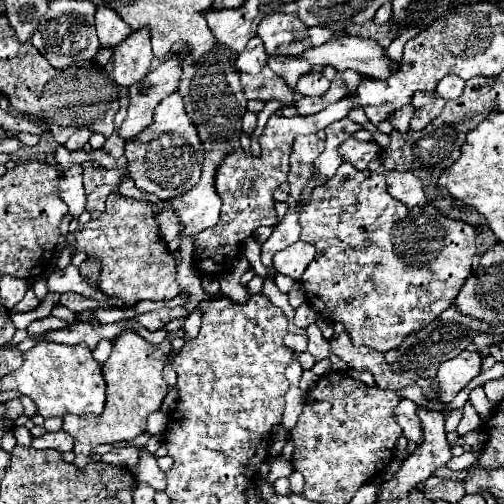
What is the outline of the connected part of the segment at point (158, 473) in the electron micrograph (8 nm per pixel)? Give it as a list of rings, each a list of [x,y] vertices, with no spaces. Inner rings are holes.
[[[141,449],[139,463],[133,469],[133,475],[137,481],[147,481],[155,491],[165,491],[167,487],[165,473],[157,467],[157,459],[147,449]]]

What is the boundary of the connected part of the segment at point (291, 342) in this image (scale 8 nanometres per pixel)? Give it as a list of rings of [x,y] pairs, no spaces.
[[[287,333],[285,335],[285,345],[289,349],[293,349],[295,353],[301,353],[307,347],[307,337],[305,335],[295,335],[295,333]]]

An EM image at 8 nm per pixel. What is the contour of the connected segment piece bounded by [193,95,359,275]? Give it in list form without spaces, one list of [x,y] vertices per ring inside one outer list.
[[[357,95],[343,97],[341,101],[329,105],[327,109],[323,109],[321,113],[311,115],[311,117],[284,117],[273,114],[267,121],[258,140],[261,147],[261,157],[253,157],[251,153],[237,149],[235,153],[231,153],[231,157],[223,159],[223,165],[217,169],[217,175],[215,175],[217,193],[223,199],[221,219],[215,227],[203,231],[195,239],[193,259],[195,259],[195,265],[199,271],[209,273],[209,275],[217,275],[217,273],[227,271],[233,265],[233,261],[239,257],[241,243],[245,241],[247,235],[251,235],[261,225],[269,225],[269,227],[277,225],[277,215],[275,215],[275,207],[273,207],[275,205],[273,191],[279,187],[279,183],[287,181],[289,153],[291,153],[291,143],[293,143],[295,135],[321,131],[327,125],[331,125],[333,121],[347,117],[347,113],[355,107],[357,101],[359,101]]]

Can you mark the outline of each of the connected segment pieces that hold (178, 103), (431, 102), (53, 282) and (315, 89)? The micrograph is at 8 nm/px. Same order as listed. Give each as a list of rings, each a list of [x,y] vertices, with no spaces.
[[[173,93],[163,99],[163,103],[155,109],[153,123],[149,125],[149,129],[145,129],[139,137],[135,137],[135,141],[125,145],[125,157],[127,171],[129,177],[135,181],[135,187],[163,201],[183,195],[199,183],[203,145],[183,109],[183,99],[179,93]]]
[[[419,91],[419,93],[413,95],[411,105],[413,105],[413,119],[411,119],[409,129],[411,129],[411,131],[421,131],[421,129],[423,129],[425,125],[429,125],[435,117],[441,115],[445,101],[443,101],[435,91],[429,91],[429,93]]]
[[[50,265],[47,267],[49,277],[47,277],[47,289],[53,293],[65,293],[65,291],[73,291],[79,295],[85,295],[89,299],[95,299],[101,307],[111,307],[109,305],[109,295],[103,289],[93,287],[93,283],[89,283],[85,277],[81,277],[79,269],[69,265],[65,271],[55,271],[55,267]]]
[[[305,73],[297,81],[297,91],[301,95],[323,95],[329,89],[329,79],[323,73]]]

